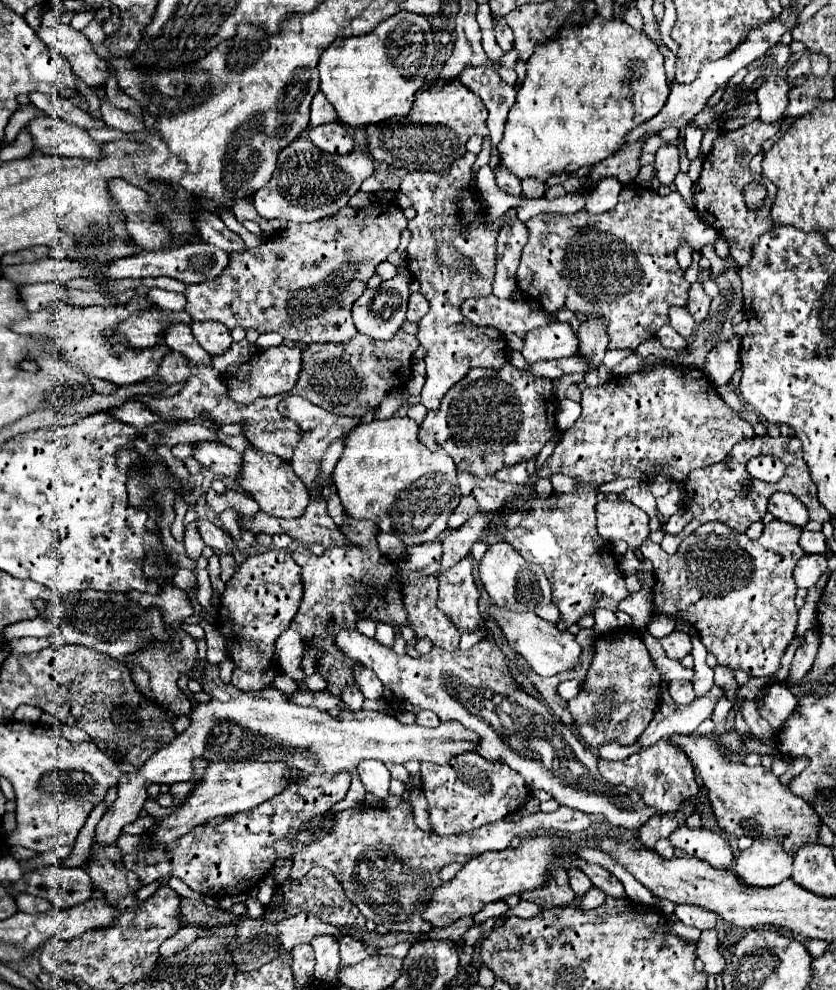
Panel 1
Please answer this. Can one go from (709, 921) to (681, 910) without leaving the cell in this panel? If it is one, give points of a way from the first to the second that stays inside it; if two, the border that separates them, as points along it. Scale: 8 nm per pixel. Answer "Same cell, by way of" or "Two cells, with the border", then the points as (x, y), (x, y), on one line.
Same cell, by way of (697, 915)

